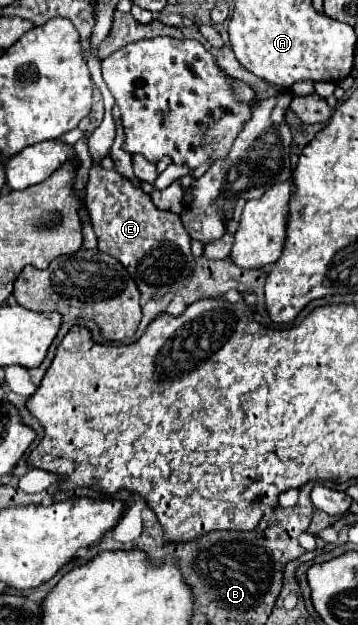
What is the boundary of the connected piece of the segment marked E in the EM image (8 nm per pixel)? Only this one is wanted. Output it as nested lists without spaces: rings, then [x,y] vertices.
[[[93,162],[89,170],[85,200],[99,240],[99,250],[125,266],[141,294],[163,296],[185,284],[193,272],[195,258],[189,252],[191,236],[185,232],[179,214],[155,208],[149,194],[137,188],[129,178],[115,170],[105,170],[97,162]]]

